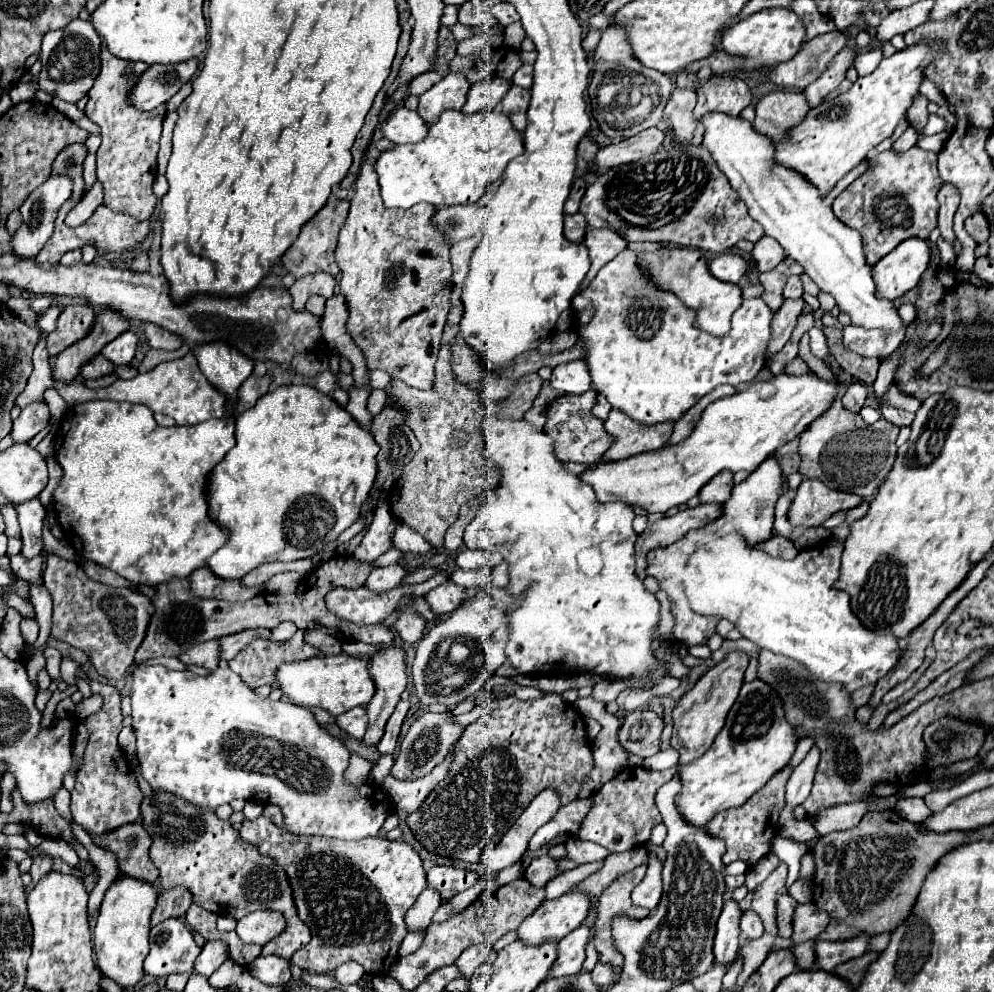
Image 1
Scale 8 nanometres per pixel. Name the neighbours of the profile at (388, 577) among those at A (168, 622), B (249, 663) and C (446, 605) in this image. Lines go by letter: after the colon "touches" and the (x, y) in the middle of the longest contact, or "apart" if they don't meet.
A: touches (368, 575)
B: apart
C: apart

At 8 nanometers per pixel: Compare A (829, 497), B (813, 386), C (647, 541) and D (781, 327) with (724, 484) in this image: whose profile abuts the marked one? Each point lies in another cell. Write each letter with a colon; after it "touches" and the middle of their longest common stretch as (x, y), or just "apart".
A: apart
B: touches (713, 477)
C: touches (711, 502)
D: apart

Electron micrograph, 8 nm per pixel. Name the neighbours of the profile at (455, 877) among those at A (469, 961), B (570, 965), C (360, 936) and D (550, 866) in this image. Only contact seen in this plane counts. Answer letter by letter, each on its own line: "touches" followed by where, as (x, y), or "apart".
A: apart
B: apart
C: touches (425, 877)
D: apart

